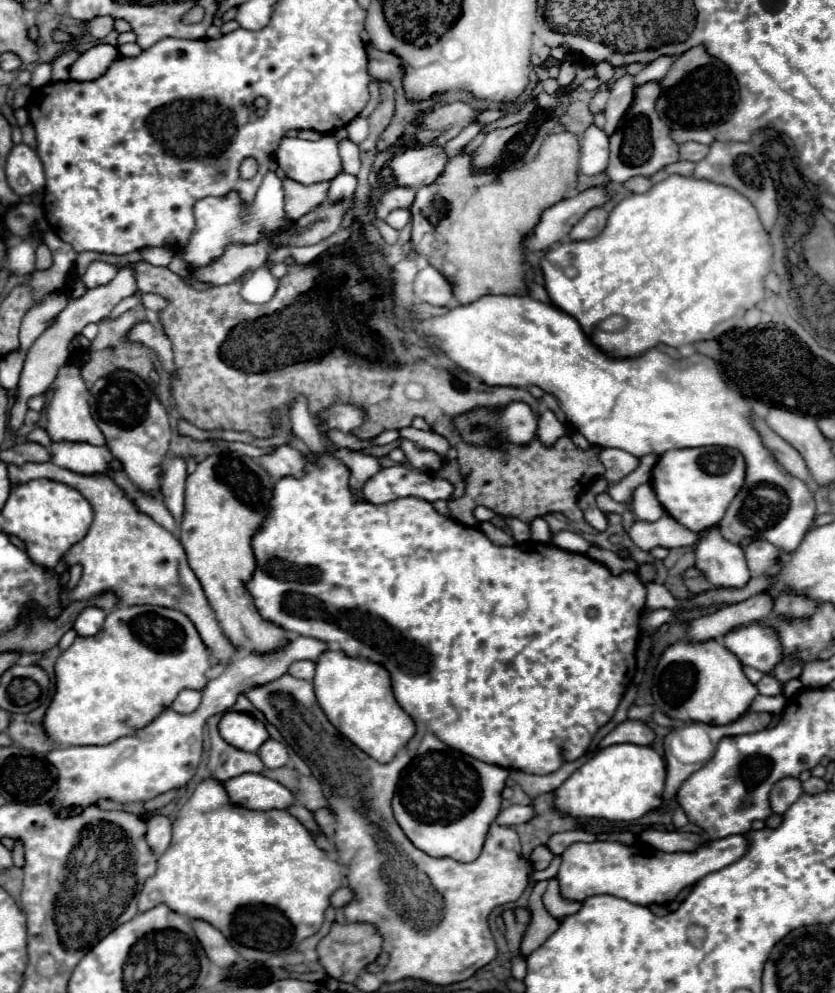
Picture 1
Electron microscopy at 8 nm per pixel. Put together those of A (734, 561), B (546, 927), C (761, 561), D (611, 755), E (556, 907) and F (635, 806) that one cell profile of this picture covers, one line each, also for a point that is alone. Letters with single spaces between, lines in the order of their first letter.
A
B
C
D F
E

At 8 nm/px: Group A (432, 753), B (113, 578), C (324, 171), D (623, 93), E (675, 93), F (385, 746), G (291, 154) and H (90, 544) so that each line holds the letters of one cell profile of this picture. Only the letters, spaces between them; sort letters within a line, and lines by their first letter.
A
B H
C G
D
E
F

